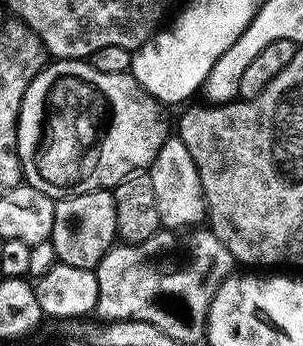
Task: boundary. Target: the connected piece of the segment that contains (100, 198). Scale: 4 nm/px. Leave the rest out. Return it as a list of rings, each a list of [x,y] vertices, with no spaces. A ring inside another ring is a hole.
[[[96,189],[56,202],[51,240],[60,264],[96,270],[98,263],[113,248],[116,236],[115,199],[110,190]]]

